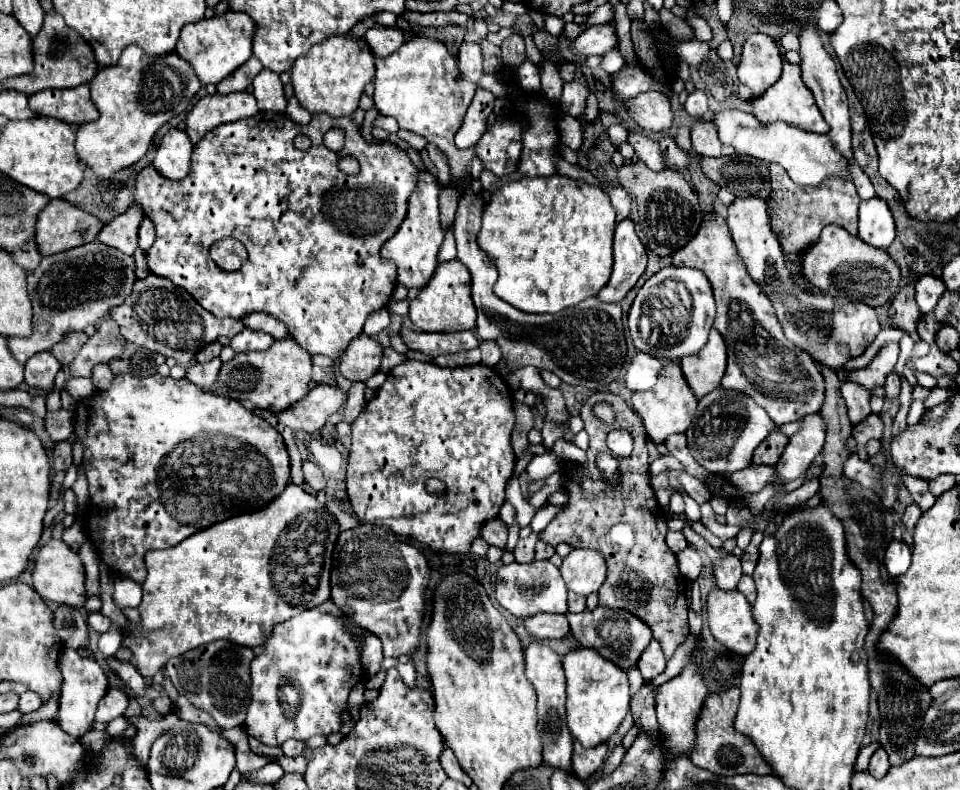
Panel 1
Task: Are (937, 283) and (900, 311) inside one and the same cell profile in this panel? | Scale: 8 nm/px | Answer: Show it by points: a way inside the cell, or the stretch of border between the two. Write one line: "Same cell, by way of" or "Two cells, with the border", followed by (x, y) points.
Two cells, with the border (914, 283), (915, 300), (917, 301), (917, 306), (919, 307), (919, 310), (921, 311), (921, 314), (923, 316)

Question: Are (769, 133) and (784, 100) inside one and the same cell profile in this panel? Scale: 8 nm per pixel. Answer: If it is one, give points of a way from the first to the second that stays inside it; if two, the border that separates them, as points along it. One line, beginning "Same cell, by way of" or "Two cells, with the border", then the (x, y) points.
Two cells, with the border (753, 114), (757, 120), (764, 123), (781, 121), (807, 132), (828, 134)

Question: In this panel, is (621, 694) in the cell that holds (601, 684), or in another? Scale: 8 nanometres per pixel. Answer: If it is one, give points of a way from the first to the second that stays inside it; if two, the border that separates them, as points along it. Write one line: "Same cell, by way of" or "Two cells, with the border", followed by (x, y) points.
Same cell, by way of (609, 697)

